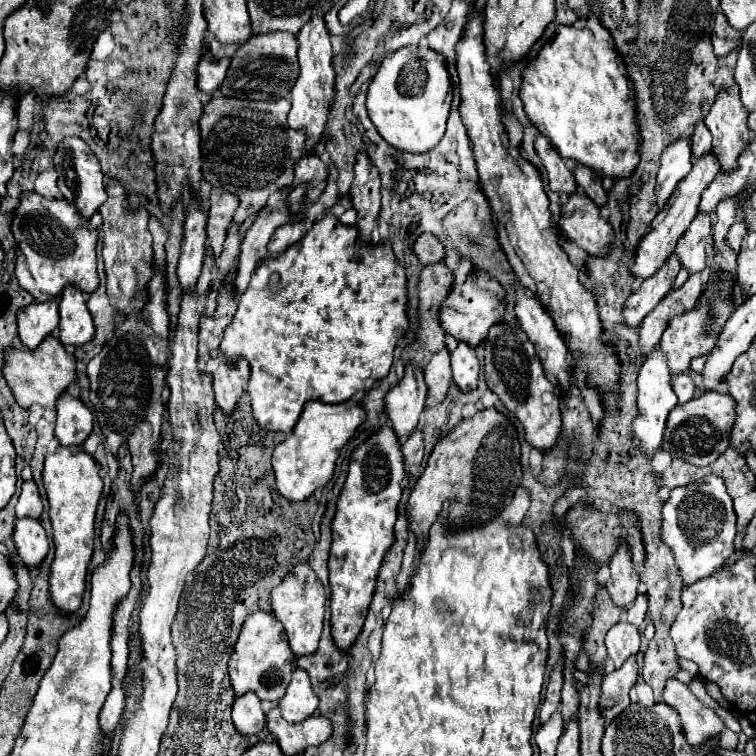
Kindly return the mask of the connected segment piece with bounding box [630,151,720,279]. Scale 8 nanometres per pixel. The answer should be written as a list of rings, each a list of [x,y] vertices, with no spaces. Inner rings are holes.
[[[712,151],[692,161],[692,173],[688,173],[688,177],[684,177],[684,181],[680,181],[680,185],[676,185],[676,193],[672,193],[672,201],[668,201],[668,205],[664,205],[664,209],[658,211],[658,215],[652,219],[652,223],[648,227],[648,233],[638,243],[636,257],[630,263],[630,273],[634,277],[638,277],[638,279],[652,277],[666,263],[666,259],[674,253],[676,241],[682,237],[684,229],[688,229],[692,217],[696,217],[702,191],[708,187],[708,183],[714,179],[714,175],[718,171],[720,171],[720,163],[716,161],[716,155]]]

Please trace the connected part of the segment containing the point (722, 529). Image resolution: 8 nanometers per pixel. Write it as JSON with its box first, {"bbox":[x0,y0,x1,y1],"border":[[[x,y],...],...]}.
{"bbox":[660,473,736,585],"border":[[[714,473],[704,475],[702,481],[692,481],[684,487],[670,491],[662,509],[660,539],[672,549],[676,567],[684,585],[692,585],[718,571],[722,563],[734,553],[736,537],[736,513],[732,509],[732,497],[726,493],[726,485]]]}

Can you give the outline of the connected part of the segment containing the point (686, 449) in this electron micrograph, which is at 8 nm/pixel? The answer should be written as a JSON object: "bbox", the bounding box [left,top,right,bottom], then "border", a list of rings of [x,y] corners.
{"bbox":[662,391,736,467],"border":[[[708,391],[702,395],[704,397],[692,399],[684,405],[676,405],[676,409],[672,409],[666,421],[666,427],[670,429],[672,439],[664,439],[662,443],[662,449],[668,451],[670,455],[676,453],[686,463],[700,465],[700,467],[710,465],[720,457],[720,453],[724,453],[724,449],[728,449],[730,431],[736,419],[736,411],[734,411],[736,403],[730,395],[716,393],[716,391]]]}

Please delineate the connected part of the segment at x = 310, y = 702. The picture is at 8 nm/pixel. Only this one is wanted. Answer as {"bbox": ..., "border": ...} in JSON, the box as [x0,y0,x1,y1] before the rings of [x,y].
{"bbox":[278,669,318,723],"border":[[[296,669],[292,681],[286,689],[286,695],[278,701],[280,713],[288,723],[300,723],[306,717],[314,715],[318,709],[318,697],[312,691],[310,679],[304,669]]]}

